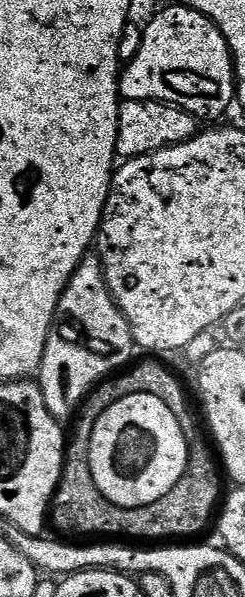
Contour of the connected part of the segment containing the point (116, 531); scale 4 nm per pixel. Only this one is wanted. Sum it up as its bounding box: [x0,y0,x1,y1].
[55,378,223,542]

